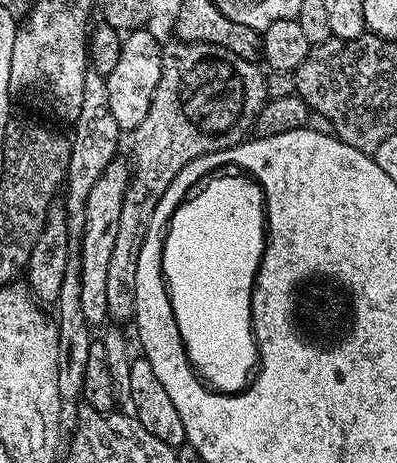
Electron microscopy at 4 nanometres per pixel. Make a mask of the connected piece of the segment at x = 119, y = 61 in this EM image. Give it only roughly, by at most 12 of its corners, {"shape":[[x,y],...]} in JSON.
{"shape":[[130,32],[105,76],[110,114],[131,134],[159,86],[161,49]]}

